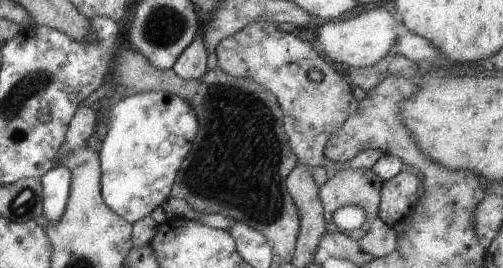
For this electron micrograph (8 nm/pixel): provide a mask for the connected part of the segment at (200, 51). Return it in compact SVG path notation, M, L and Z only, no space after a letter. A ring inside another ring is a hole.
M198 32L198 35L194 36L193 43L178 56L177 63L171 70L184 80L197 80L207 72L207 55L206 48L202 44L202 32Z

